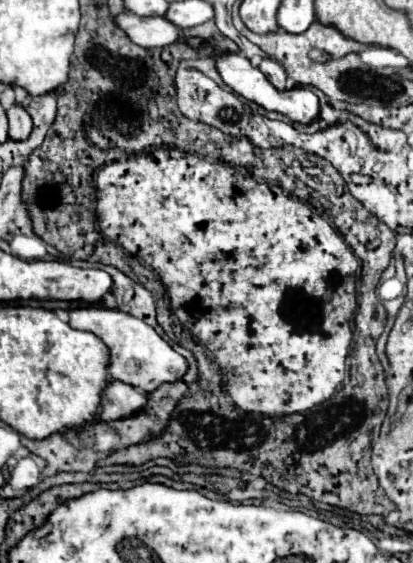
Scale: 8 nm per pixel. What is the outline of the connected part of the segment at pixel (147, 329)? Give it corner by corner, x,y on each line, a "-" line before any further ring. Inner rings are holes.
98,304
72,308
68,310
68,324
78,330
88,330
96,334
110,350
110,364
108,372
114,380
122,380
130,386
140,388
142,392
152,392
156,386
164,382
180,380
186,372
186,360
174,352
168,342
164,342
152,326
142,322
140,318
134,318
122,310
110,310

